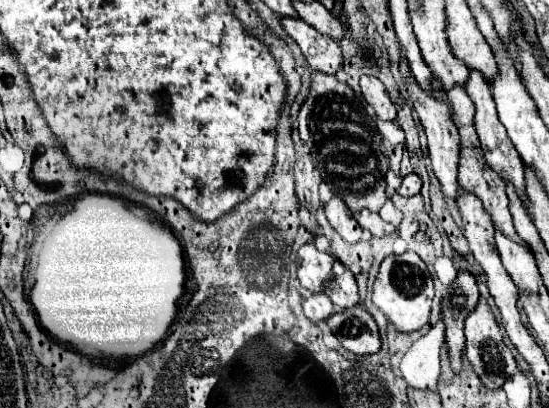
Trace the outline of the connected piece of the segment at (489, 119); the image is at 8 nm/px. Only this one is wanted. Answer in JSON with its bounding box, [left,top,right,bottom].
[465,70,525,198]

